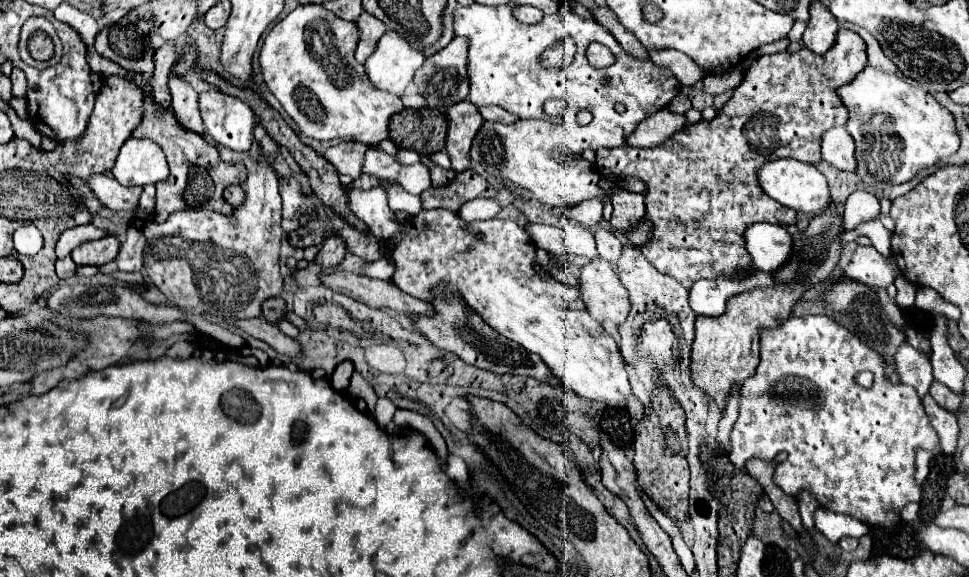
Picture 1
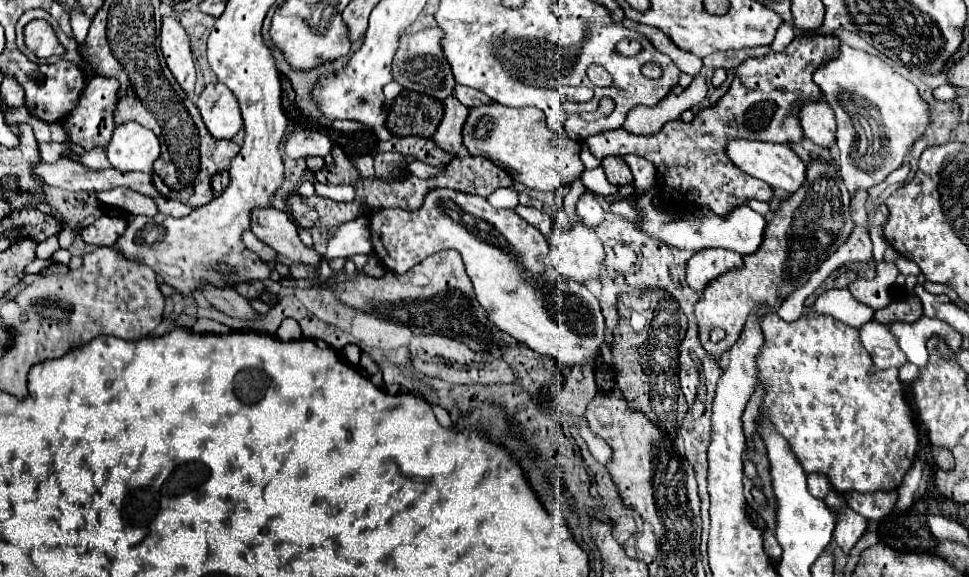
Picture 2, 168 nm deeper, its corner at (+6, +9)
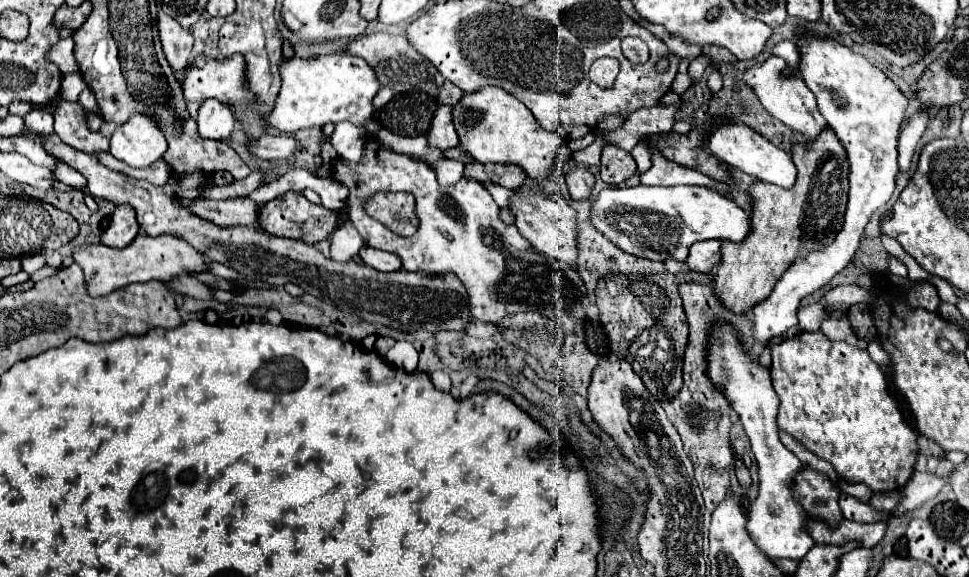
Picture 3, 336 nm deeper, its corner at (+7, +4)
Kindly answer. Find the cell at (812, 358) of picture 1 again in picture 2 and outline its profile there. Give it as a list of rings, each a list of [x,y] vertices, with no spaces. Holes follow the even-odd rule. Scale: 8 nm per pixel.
[[[776,313],[766,315],[766,319],[762,321],[762,331],[766,333],[766,343],[762,345],[762,355],[758,357],[758,379],[764,383],[766,387],[766,397],[762,403],[762,413],[766,413],[770,417],[770,421],[776,425],[778,433],[784,435],[792,447],[792,451],[796,453],[798,461],[802,463],[806,473],[824,473],[830,477],[832,487],[838,493],[846,493],[846,491],[860,491],[860,493],[872,493],[872,491],[894,491],[900,487],[902,477],[906,475],[906,471],[912,467],[914,457],[916,457],[916,449],[918,449],[918,433],[912,421],[912,413],[908,403],[904,401],[904,393],[902,393],[902,383],[898,381],[898,369],[874,369],[874,363],[868,355],[868,351],[862,347],[860,339],[858,339],[858,329],[844,325],[842,321],[828,317],[828,315],[808,315],[808,317],[800,317],[796,323],[784,323],[782,319],[778,319]]]

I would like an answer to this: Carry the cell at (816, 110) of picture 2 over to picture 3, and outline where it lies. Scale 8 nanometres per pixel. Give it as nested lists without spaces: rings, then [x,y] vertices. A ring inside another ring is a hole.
[[[769,56],[763,64],[759,66],[751,66],[745,74],[743,74],[743,80],[753,86],[755,94],[759,96],[761,104],[765,106],[765,110],[775,116],[777,120],[781,120],[783,124],[787,124],[793,132],[799,132],[803,134],[805,138],[809,140],[815,140],[825,128],[825,118],[821,116],[819,108],[817,108],[817,102],[815,102],[815,96],[813,92],[809,92],[809,88],[805,88],[805,82],[795,74],[795,76],[781,76],[781,72],[787,68],[785,60],[779,58],[779,56]]]

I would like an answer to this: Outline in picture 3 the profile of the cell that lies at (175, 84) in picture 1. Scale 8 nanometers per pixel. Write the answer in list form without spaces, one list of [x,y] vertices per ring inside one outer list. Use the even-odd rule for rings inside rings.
[[[159,10],[159,38],[163,44],[163,52],[175,72],[177,78],[181,78],[181,72],[189,68],[191,64],[191,48],[193,48],[193,34],[187,28],[181,28],[177,20],[167,16]]]

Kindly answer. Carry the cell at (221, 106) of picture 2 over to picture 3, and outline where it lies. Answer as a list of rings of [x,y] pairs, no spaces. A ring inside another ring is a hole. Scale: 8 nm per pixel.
[[[205,100],[199,106],[199,134],[209,140],[227,140],[233,132],[235,118],[229,104],[221,104],[219,100]]]

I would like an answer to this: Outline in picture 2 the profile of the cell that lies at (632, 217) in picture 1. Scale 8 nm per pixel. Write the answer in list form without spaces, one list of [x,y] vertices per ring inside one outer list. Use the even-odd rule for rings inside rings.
[[[610,155],[610,157],[606,157],[606,159],[602,159],[602,169],[604,169],[604,173],[606,173],[606,179],[612,183],[612,185],[628,185],[628,183],[632,183],[634,179],[632,179],[632,173],[630,173],[630,167],[624,163],[624,159],[622,157],[614,157],[614,155]]]

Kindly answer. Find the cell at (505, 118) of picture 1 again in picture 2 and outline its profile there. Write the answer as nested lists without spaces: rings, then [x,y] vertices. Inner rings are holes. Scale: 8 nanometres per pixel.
[[[456,85],[454,87],[454,97],[466,105],[466,107],[478,107],[478,105],[486,105],[486,103],[492,103],[486,95],[478,93],[476,89],[470,89],[470,87],[464,87],[464,85]]]

